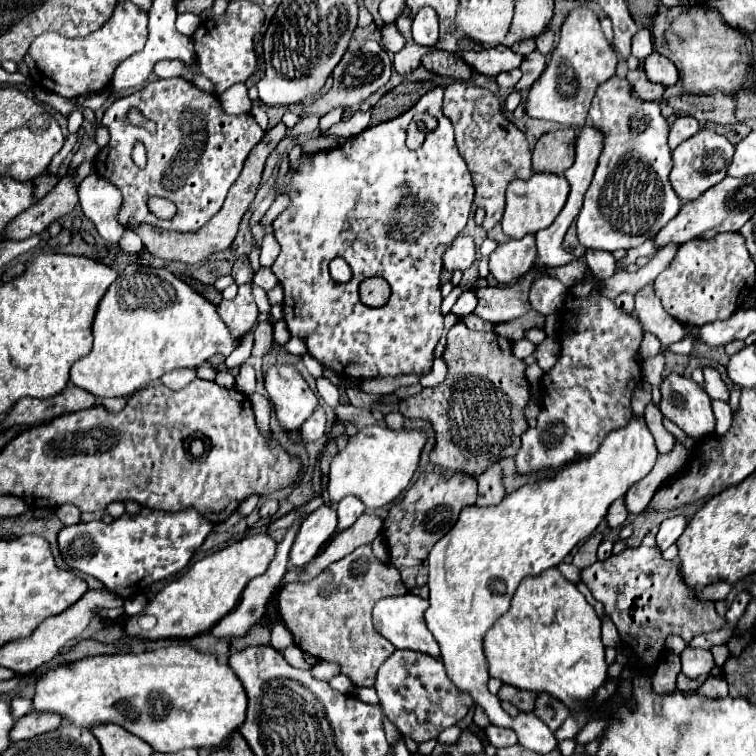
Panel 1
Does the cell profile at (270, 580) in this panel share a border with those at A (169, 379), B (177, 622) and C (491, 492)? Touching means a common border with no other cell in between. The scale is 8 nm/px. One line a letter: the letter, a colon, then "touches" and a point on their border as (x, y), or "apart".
A: apart
B: touches (245, 586)
C: apart

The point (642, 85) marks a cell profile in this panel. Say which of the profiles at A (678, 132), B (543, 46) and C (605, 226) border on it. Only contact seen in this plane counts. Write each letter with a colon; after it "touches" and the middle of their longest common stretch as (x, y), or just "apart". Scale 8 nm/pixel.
A: apart
B: apart
C: touches (637, 96)

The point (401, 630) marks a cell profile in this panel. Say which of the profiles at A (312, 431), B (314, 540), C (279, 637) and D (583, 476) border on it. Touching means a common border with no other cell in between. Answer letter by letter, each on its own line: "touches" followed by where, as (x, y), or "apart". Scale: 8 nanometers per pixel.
A: apart
B: apart
C: apart
D: touches (429, 630)

